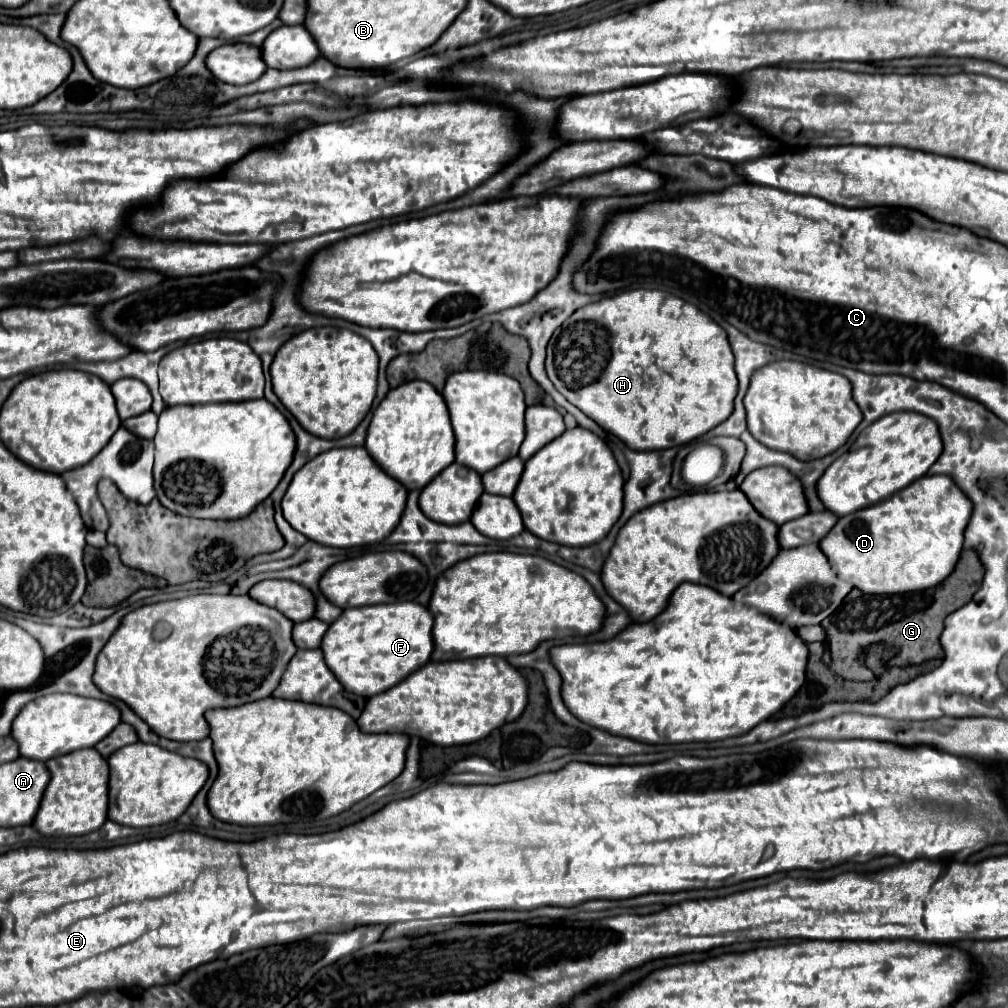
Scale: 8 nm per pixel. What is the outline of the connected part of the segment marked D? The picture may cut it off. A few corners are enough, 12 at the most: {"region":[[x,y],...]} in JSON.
{"region":[[923,476],[821,546],[865,594],[953,572],[973,502]]}

